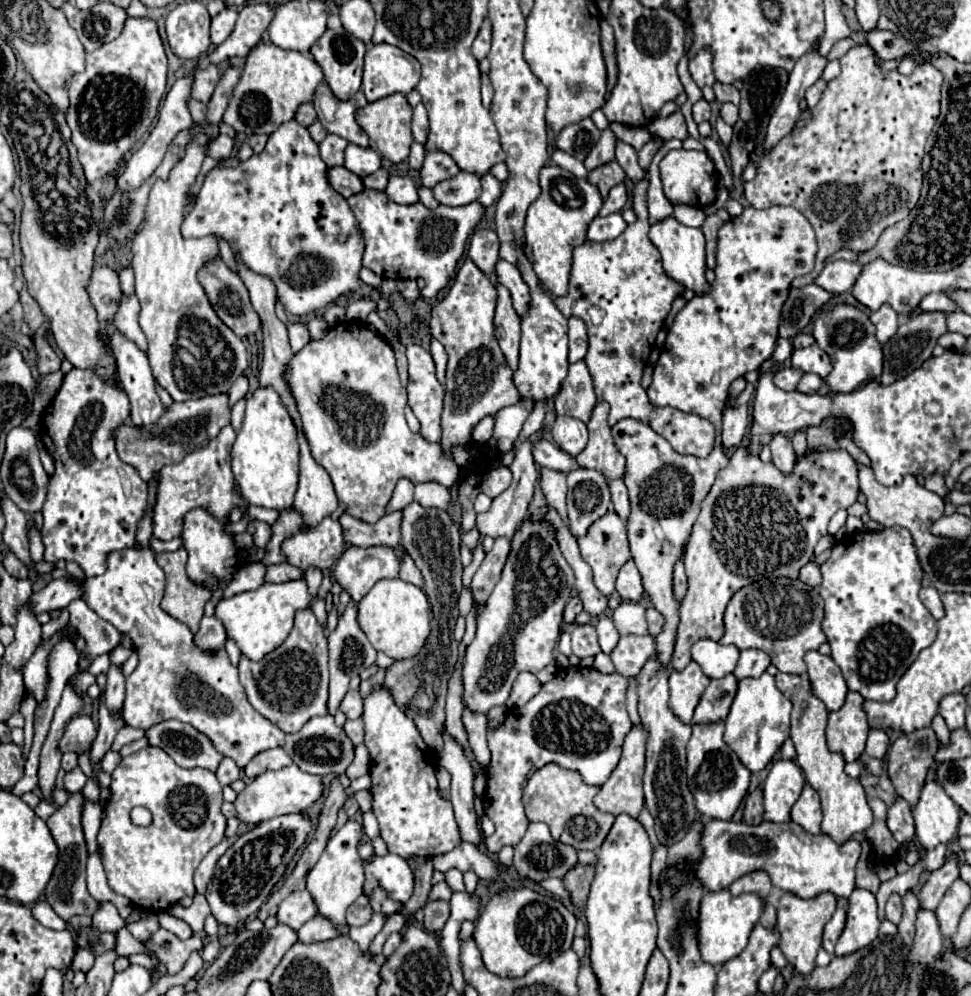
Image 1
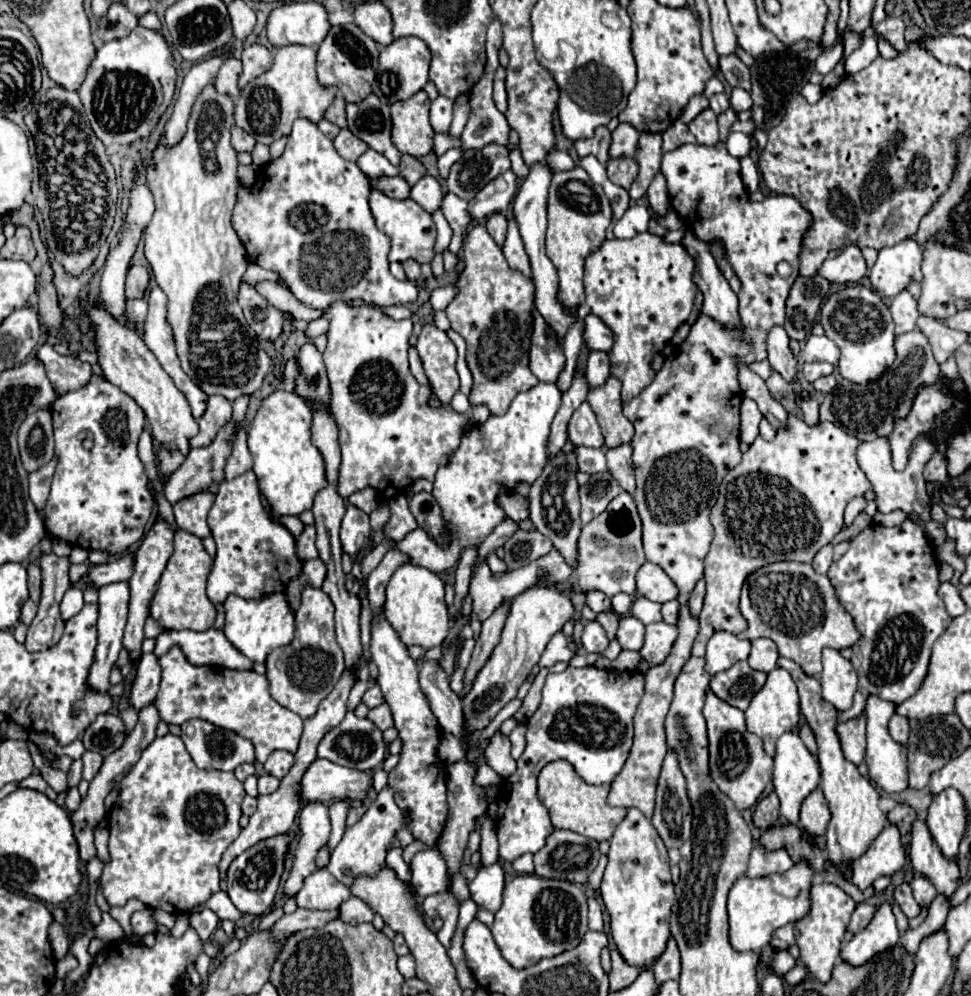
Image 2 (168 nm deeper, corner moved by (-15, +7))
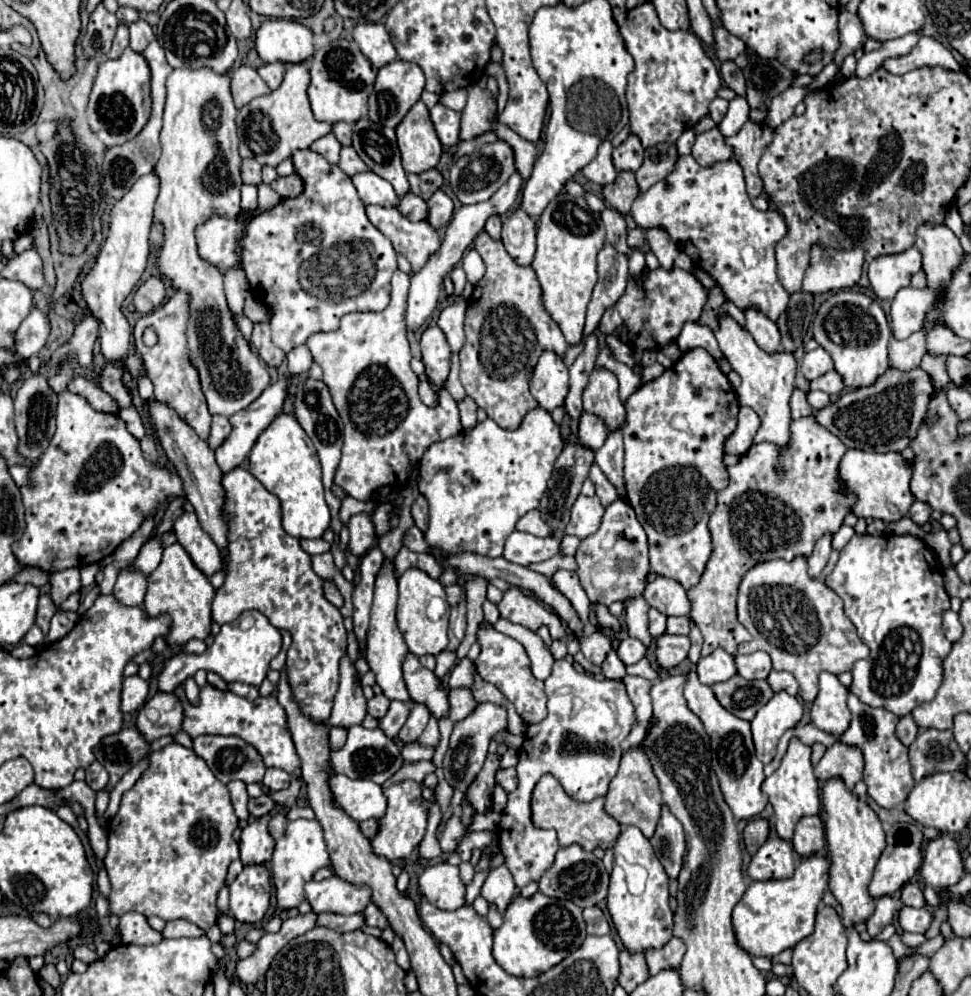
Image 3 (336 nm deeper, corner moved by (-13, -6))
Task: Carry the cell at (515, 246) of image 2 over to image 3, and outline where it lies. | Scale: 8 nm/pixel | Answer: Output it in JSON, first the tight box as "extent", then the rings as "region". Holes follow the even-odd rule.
{"extent":[503,207,537,265],"region":[[[521,207],[509,213],[503,221],[503,245],[507,253],[521,265],[531,265],[535,253],[537,221],[529,217]]]}

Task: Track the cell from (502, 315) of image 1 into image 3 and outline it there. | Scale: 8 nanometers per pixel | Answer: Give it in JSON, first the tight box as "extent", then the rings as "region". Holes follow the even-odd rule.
{"extent":[531,351,569,411],"region":[[[545,351],[531,377],[531,395],[537,399],[539,407],[543,407],[545,411],[553,411],[555,407],[563,407],[567,393],[569,393],[569,371],[565,363],[555,353]]]}

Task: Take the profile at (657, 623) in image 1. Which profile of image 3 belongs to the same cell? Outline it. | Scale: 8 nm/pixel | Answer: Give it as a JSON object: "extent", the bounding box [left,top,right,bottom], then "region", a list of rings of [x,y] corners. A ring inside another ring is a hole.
{"extent":[667,617,689,635],"region":[[[669,617],[667,633],[669,635],[687,635],[689,633],[689,617]]]}

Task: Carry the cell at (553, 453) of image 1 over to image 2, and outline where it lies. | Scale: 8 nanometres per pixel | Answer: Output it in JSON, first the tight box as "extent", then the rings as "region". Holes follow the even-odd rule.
{"extent":[573,446,607,474],"region":[[[575,446],[573,448],[575,458],[579,460],[579,470],[585,474],[597,474],[607,470],[605,450],[603,448],[587,448],[587,446]]]}

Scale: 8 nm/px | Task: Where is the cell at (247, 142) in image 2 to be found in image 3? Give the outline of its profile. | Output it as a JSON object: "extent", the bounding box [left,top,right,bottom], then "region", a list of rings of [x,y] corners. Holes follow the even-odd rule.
{"extent":[243,159,261,185],"region":[[[243,159],[243,183],[249,185],[261,185],[261,165],[253,159]]]}

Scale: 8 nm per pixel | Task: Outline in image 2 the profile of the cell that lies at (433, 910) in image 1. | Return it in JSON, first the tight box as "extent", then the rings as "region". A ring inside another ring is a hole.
{"extent":[451,874,469,904],"region":[[[455,874],[453,884],[451,884],[451,894],[457,898],[459,904],[469,900],[469,888],[467,888],[467,882],[465,882],[465,878],[461,874]]]}

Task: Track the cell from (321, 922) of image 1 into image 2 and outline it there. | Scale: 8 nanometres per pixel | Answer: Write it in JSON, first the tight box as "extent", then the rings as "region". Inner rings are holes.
{"extent":[339,896,373,926],"region":[[[351,896],[349,900],[345,900],[339,906],[339,920],[355,926],[355,924],[371,922],[373,920],[373,912],[371,912],[371,908],[363,900],[359,900],[357,896]]]}

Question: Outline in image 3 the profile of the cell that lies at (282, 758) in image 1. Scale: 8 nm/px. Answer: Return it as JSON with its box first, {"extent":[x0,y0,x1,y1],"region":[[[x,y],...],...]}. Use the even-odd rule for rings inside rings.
{"extent":[261,767,291,791],"region":[[[271,767],[271,769],[267,769],[261,785],[265,789],[269,789],[269,791],[279,791],[279,789],[287,789],[289,787],[289,781],[291,781],[291,775],[287,771],[277,769],[277,767]]]}

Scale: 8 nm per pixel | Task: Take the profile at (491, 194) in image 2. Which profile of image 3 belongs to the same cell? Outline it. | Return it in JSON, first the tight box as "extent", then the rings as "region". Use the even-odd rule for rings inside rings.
{"extent":[405,173,523,331],"region":[[[513,173],[509,177],[509,181],[489,199],[489,201],[483,201],[483,203],[475,203],[475,205],[463,205],[461,209],[455,211],[453,215],[453,221],[447,225],[447,231],[445,231],[445,239],[439,247],[437,253],[433,253],[429,257],[429,261],[425,263],[425,267],[417,273],[413,273],[411,277],[411,285],[409,285],[409,295],[407,295],[407,311],[405,311],[405,323],[407,323],[407,331],[417,331],[433,313],[433,309],[437,307],[437,299],[439,299],[439,293],[441,293],[441,283],[443,279],[453,271],[453,267],[461,261],[463,253],[469,249],[469,245],[473,243],[473,239],[485,229],[485,221],[493,215],[493,213],[507,213],[515,201],[517,201],[517,195],[523,187],[523,179],[519,173]]]}

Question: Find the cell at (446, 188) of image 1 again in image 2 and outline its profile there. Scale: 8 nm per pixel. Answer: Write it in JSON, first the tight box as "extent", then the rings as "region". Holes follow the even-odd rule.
{"extent":[447,144,511,200],"region":[[[487,144],[481,150],[467,150],[461,160],[451,166],[447,190],[463,200],[473,200],[477,192],[511,168],[509,148]]]}

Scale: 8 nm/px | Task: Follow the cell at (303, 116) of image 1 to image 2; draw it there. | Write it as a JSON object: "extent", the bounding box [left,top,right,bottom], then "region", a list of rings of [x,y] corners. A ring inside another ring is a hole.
{"extent":[325,96,347,128],"region":[[[337,96],[337,98],[333,100],[333,104],[327,108],[325,118],[327,118],[329,122],[337,124],[339,128],[345,128],[345,126],[347,126],[347,122],[345,122],[345,100],[343,100],[341,96]]]}

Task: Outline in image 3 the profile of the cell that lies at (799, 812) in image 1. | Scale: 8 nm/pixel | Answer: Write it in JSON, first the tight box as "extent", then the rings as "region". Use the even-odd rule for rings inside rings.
{"extent":[791,815,825,857],"region":[[[817,815],[803,817],[795,827],[795,837],[791,843],[793,843],[793,849],[797,851],[799,857],[809,857],[813,853],[823,851],[825,849],[823,821]]]}

